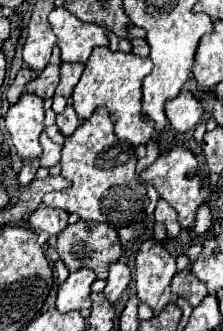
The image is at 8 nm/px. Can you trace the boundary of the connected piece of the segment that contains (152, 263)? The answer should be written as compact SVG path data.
M147 239L135 259L135 289L141 303L153 309L153 315L171 303L169 283L177 273L175 257L155 239Z

